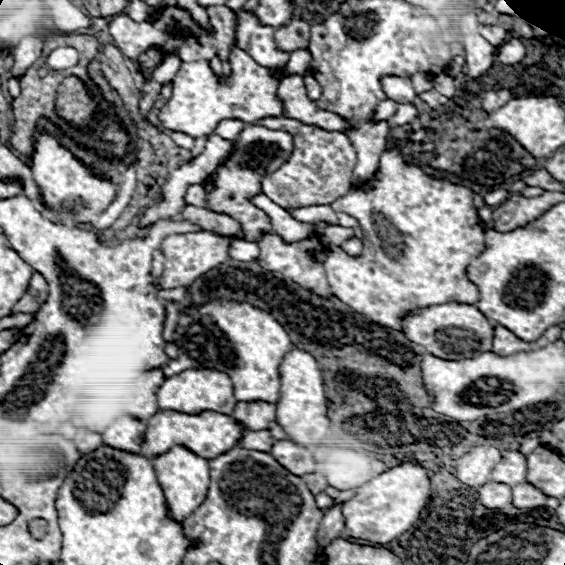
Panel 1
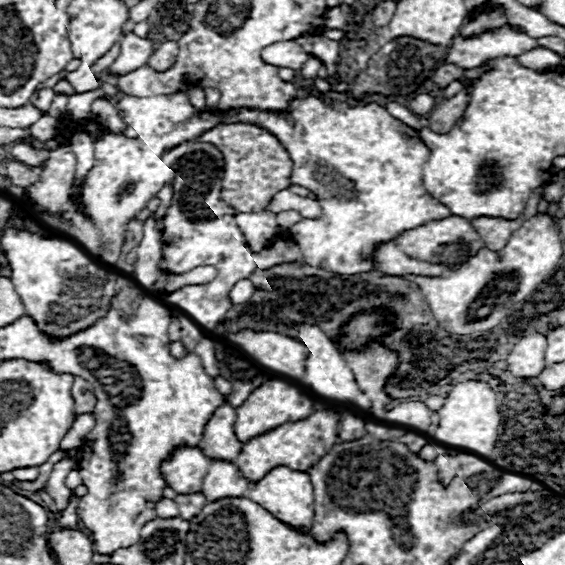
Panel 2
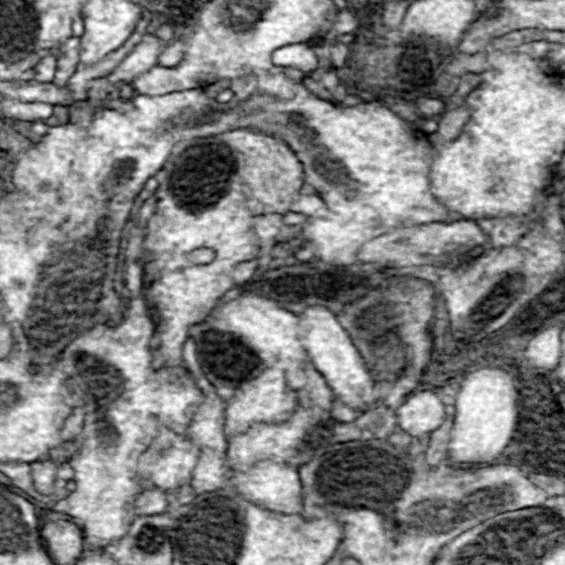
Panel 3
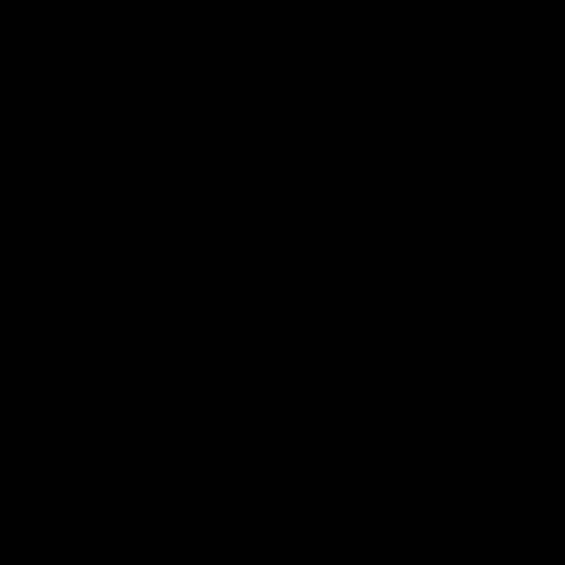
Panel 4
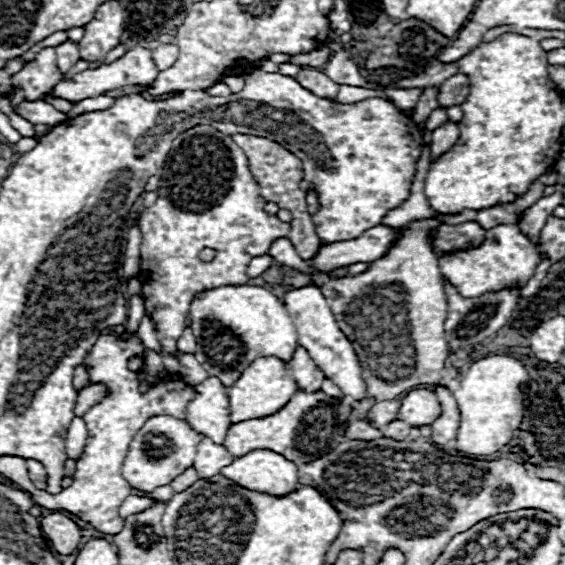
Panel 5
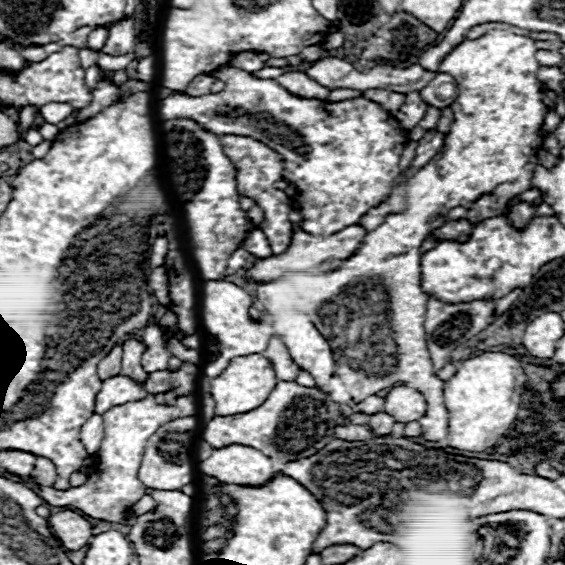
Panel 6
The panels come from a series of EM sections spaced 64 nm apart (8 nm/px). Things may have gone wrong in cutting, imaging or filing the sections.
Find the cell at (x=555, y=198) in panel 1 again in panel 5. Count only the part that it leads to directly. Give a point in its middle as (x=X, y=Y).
(x=445, y=139)

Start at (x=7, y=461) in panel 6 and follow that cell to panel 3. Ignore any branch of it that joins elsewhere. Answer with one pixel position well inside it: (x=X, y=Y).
(x=113, y=365)

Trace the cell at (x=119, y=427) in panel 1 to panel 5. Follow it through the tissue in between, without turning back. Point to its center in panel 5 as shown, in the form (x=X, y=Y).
(x=210, y=459)

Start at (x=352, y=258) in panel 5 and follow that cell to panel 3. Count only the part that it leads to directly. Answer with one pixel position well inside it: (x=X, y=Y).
(x=451, y=244)

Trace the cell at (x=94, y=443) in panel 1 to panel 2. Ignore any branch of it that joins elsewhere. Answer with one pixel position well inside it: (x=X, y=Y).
(x=189, y=505)

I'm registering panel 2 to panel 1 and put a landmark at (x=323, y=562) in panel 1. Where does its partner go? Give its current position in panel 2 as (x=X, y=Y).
(x=454, y=518)

